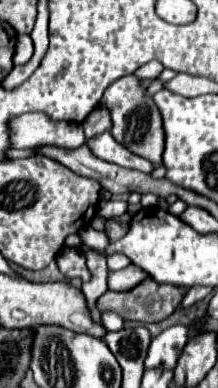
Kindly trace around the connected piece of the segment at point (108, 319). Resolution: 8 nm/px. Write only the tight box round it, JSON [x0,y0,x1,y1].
[101,312,123,331]

